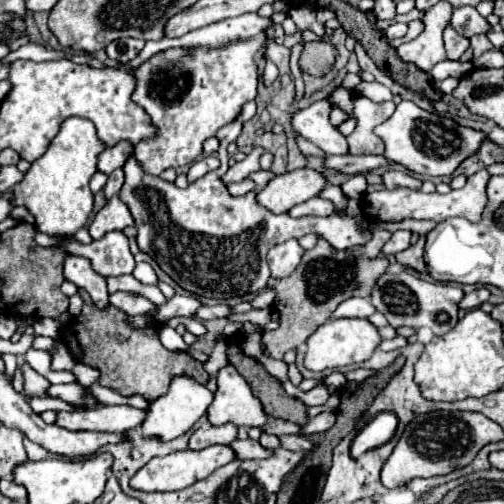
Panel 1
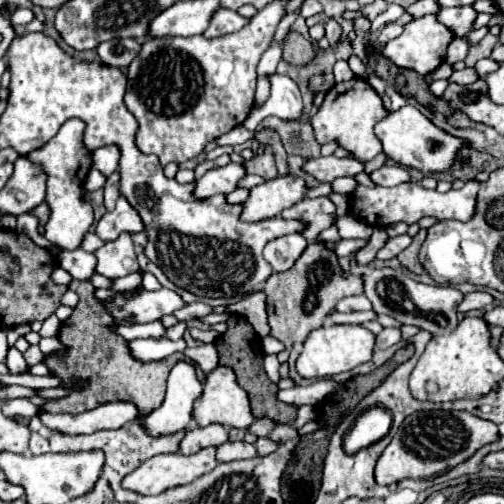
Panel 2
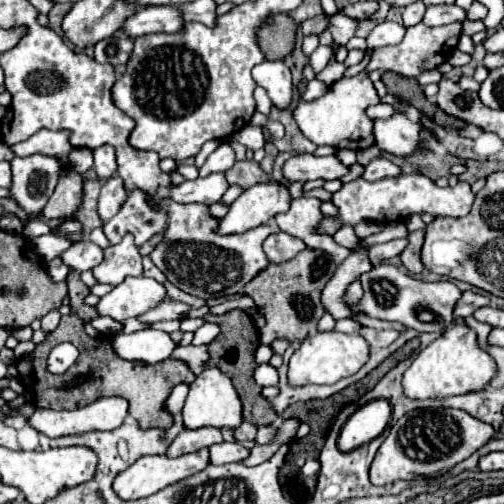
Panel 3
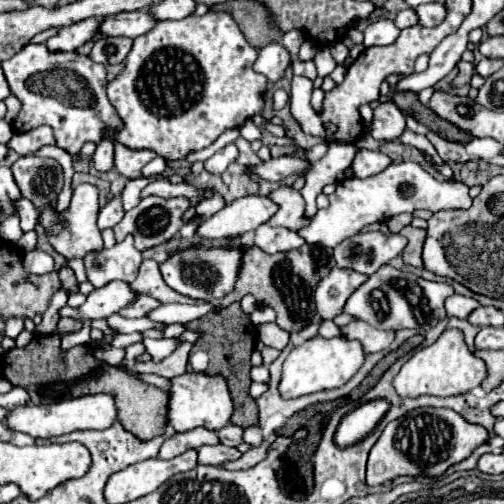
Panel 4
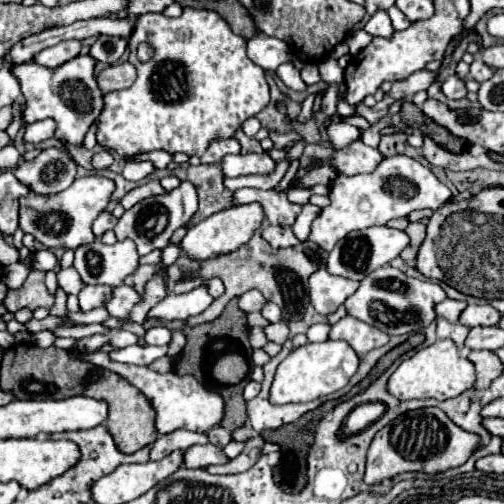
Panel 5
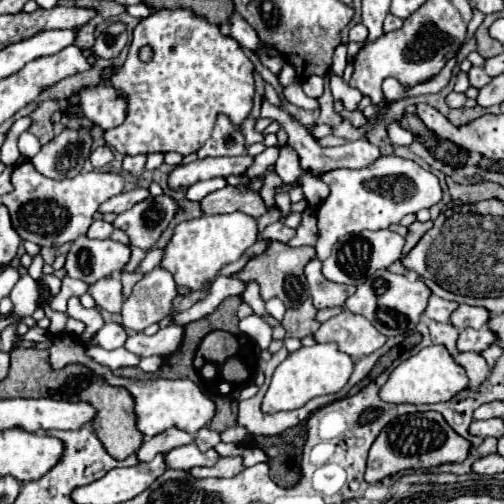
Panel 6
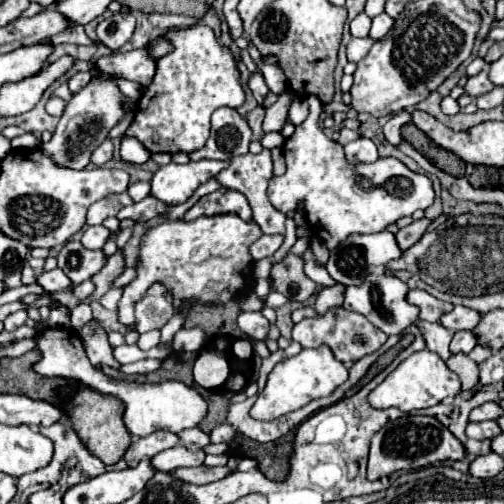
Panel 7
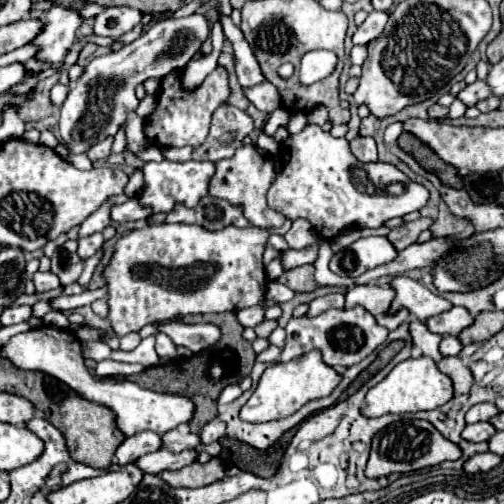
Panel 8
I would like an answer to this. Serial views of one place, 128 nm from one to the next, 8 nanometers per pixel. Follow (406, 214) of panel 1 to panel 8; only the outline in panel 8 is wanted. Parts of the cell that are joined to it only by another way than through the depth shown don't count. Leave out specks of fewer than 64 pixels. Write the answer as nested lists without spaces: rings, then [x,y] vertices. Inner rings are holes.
[[[308,124],[300,134],[288,136],[280,148],[282,172],[270,186],[268,206],[290,220],[306,218],[312,224],[312,230],[322,240],[334,240],[356,228],[380,228],[390,218],[406,216],[408,212],[420,210],[426,206],[430,194],[420,182],[412,182],[404,172],[388,162],[370,162],[364,164],[356,160],[348,148],[346,138],[332,138],[330,132],[324,132],[318,124]]]

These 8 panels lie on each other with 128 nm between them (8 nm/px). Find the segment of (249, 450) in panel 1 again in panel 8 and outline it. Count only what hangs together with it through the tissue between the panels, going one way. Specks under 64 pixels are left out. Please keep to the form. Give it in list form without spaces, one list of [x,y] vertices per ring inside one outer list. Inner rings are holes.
[[[160,448],[160,452],[146,454],[136,460],[138,468],[146,474],[160,474],[164,470],[180,470],[192,462],[198,460],[196,450],[184,450],[184,452],[168,452],[166,448]]]

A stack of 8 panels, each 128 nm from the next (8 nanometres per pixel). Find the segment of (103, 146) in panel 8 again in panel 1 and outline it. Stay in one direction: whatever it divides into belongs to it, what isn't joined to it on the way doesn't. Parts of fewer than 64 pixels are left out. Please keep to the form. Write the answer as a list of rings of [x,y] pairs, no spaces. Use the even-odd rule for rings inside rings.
[[[124,140],[124,142],[118,142],[116,146],[112,148],[106,148],[100,156],[98,156],[98,170],[104,172],[104,174],[110,174],[114,172],[116,168],[122,168],[128,160],[128,156],[132,156],[134,152],[134,146]]]

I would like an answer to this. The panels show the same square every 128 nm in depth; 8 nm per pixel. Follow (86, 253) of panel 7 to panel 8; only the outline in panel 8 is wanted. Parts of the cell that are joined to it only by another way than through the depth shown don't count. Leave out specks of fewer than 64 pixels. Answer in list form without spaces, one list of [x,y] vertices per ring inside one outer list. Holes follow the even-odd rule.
[[[68,240],[60,250],[52,254],[52,272],[60,278],[62,286],[76,282],[84,270],[84,260],[76,254],[76,240]]]

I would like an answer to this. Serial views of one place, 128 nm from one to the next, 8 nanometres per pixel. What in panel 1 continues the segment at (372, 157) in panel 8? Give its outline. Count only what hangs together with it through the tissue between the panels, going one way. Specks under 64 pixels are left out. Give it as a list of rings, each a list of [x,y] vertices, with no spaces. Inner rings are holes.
[[[388,170],[382,174],[382,180],[384,180],[384,186],[386,188],[410,188],[410,190],[420,190],[422,188],[422,182],[410,174],[404,174],[404,172],[396,172],[396,170]]]

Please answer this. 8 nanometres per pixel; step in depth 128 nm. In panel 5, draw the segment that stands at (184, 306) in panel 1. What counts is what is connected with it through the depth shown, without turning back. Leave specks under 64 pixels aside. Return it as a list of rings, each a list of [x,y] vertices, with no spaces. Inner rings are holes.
[[[84,286],[82,292],[78,294],[80,312],[88,312],[104,306],[108,302],[108,296],[112,296],[112,288],[108,286]]]

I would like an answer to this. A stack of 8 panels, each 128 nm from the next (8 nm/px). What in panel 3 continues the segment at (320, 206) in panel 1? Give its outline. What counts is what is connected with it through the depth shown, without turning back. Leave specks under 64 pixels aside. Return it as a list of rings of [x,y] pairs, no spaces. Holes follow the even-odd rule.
[[[302,196],[302,198],[292,200],[290,210],[284,214],[276,214],[274,220],[284,232],[300,238],[308,248],[324,250],[332,256],[332,260],[336,264],[342,264],[352,252],[348,248],[336,244],[332,240],[332,236],[316,232],[316,224],[320,224],[320,220],[324,218],[320,212],[320,206],[322,206],[322,202],[318,198]],[[354,280],[352,284],[348,284],[348,292],[344,292],[344,304],[348,306],[348,308],[352,308],[352,306],[356,306],[360,300],[362,300],[362,284],[360,284],[360,280]]]

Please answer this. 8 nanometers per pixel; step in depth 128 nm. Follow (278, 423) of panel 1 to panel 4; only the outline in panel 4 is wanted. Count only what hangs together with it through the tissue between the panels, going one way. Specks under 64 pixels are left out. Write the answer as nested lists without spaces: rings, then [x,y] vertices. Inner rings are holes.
[[[228,424],[226,428],[218,430],[218,436],[220,436],[220,442],[226,444],[226,446],[238,446],[242,444],[242,434],[244,434],[244,428],[236,426],[236,424]]]

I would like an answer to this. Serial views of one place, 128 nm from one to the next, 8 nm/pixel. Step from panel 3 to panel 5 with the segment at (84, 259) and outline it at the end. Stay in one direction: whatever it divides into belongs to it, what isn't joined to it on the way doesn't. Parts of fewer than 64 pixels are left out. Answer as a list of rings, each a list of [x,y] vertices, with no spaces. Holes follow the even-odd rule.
[[[84,176],[76,178],[70,188],[54,196],[36,196],[34,192],[28,198],[20,200],[20,228],[26,234],[32,234],[46,248],[80,248],[84,244],[92,244],[96,240],[92,232],[92,220],[102,214],[108,206],[110,194],[114,192],[114,182],[104,176]]]

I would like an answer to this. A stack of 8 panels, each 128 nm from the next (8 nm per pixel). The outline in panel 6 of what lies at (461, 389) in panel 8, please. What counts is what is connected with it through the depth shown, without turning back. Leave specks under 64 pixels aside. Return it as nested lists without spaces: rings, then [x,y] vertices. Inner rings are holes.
[[[460,352],[454,358],[460,366],[464,366],[468,378],[470,378],[470,388],[478,388],[488,376],[490,376],[490,366],[486,364],[484,356],[478,352]]]

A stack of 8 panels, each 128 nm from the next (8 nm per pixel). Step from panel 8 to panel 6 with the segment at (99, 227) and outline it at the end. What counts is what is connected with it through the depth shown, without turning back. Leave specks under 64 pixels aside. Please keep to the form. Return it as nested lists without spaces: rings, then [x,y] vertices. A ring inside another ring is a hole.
[[[136,188],[136,190],[122,192],[122,194],[118,194],[118,196],[110,198],[110,200],[106,200],[106,202],[104,202],[104,204],[102,204],[98,210],[100,210],[102,214],[106,214],[106,212],[120,214],[120,212],[130,210],[134,204],[142,202],[142,200],[144,200],[144,198],[148,198],[148,196],[150,196],[148,188]]]

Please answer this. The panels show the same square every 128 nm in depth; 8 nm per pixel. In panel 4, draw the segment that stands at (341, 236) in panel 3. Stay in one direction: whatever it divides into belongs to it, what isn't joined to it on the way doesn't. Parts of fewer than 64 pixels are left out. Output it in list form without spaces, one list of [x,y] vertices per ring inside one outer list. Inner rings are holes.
[[[380,232],[354,234],[334,248],[334,258],[340,268],[350,268],[362,274],[374,274],[388,260],[406,248],[406,238],[400,234],[384,236]]]

